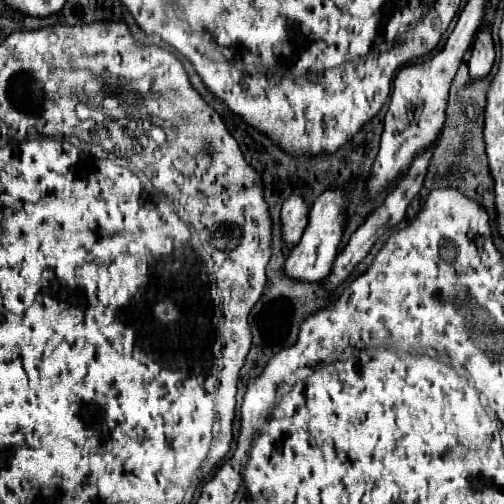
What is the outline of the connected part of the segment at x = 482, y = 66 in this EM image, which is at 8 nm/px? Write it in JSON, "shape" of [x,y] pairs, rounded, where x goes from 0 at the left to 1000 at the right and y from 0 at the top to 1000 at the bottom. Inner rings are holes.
{"shape":[[[972,58],[964,65],[948,65],[948,81],[940,85],[937,113],[929,121],[933,157],[960,157],[980,129],[980,85],[972,73]]]}

